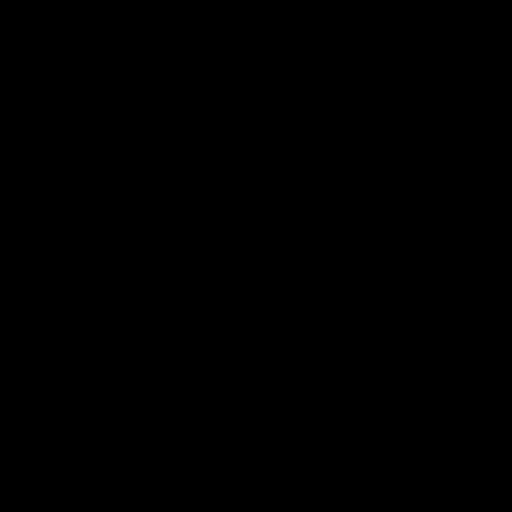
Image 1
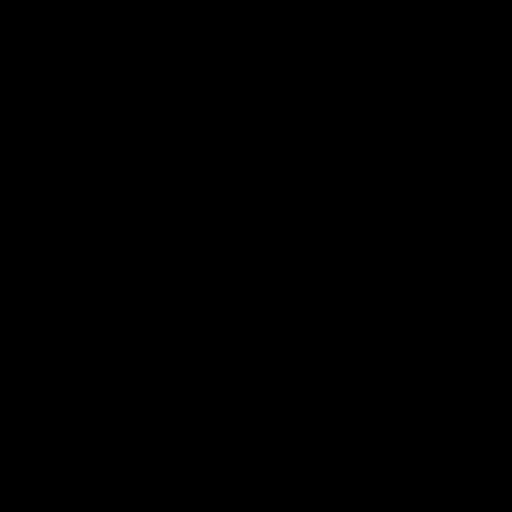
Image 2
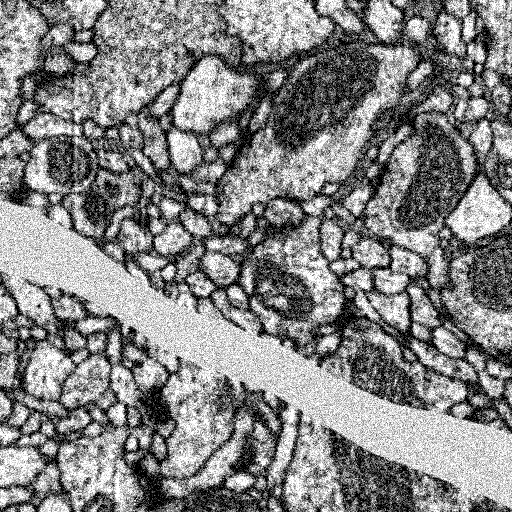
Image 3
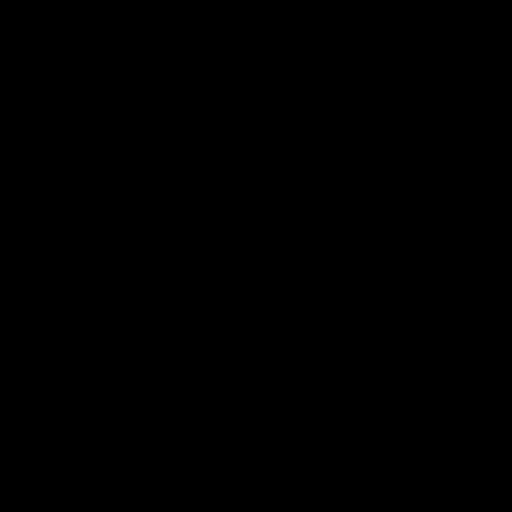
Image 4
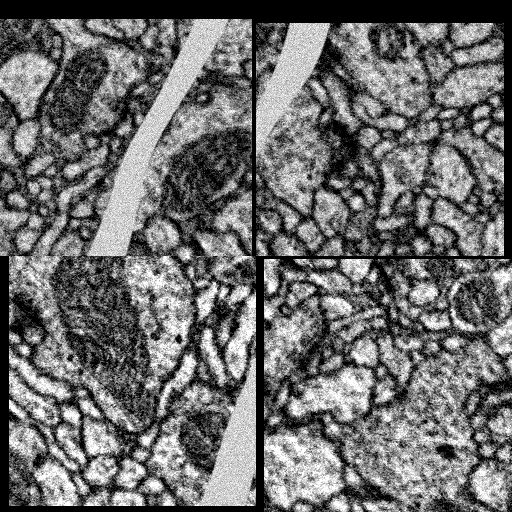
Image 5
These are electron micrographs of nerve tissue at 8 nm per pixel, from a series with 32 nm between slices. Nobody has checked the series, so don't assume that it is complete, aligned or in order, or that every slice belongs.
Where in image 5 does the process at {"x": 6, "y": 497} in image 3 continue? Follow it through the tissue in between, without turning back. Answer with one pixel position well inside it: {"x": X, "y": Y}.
{"x": 492, "y": 50}

